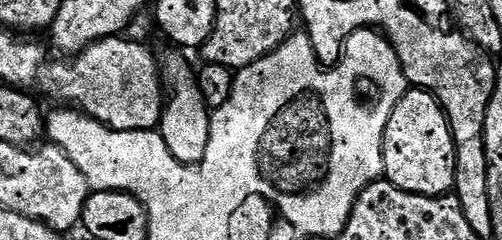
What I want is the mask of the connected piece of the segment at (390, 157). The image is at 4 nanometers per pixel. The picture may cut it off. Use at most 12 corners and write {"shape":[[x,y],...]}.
{"shape":[[409,88],[384,133],[384,178],[439,198],[456,141],[436,97]]}

